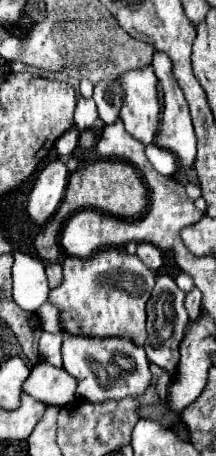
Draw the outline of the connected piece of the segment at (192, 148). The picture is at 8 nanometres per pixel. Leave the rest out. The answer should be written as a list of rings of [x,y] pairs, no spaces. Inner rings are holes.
[[[156,50],[152,68],[154,68],[154,74],[156,74],[158,82],[162,84],[162,92],[164,92],[164,112],[162,112],[162,124],[160,124],[160,132],[156,136],[156,144],[162,146],[164,150],[170,150],[172,154],[176,154],[182,168],[190,168],[194,164],[194,156],[196,156],[196,136],[194,136],[186,98],[182,96],[182,90],[180,90],[176,78],[172,76],[172,60],[164,52]]]

